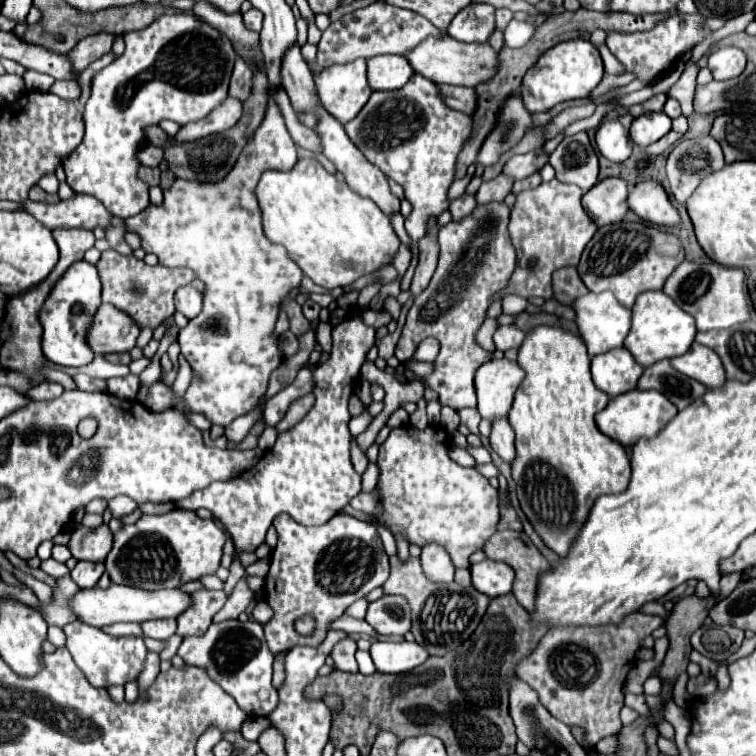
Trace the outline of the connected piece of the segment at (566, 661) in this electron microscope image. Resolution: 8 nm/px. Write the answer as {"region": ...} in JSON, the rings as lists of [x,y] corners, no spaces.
{"region":[[[641,611],[627,615],[619,625],[601,625],[601,627],[561,627],[561,629],[549,629],[547,635],[539,641],[535,651],[521,659],[517,663],[517,677],[525,683],[529,683],[537,695],[539,701],[545,705],[545,709],[559,721],[563,721],[569,727],[581,727],[583,739],[589,747],[595,747],[599,739],[609,737],[613,733],[619,733],[621,719],[619,711],[625,705],[623,703],[623,685],[629,675],[629,671],[635,665],[635,653],[641,649],[641,641],[649,637],[659,625],[663,623],[661,617],[645,615]]]}

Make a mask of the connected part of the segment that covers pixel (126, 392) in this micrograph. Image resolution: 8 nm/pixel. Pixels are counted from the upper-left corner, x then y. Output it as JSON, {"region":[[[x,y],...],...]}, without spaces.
{"region":[[[129,373],[125,377],[115,377],[115,379],[107,379],[107,391],[111,395],[115,395],[117,399],[129,399],[133,401],[135,391],[139,389],[139,377]]]}

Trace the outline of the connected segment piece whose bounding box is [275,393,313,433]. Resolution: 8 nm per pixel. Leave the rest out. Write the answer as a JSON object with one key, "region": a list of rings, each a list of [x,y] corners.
{"region":[[[311,393],[299,397],[299,399],[295,399],[295,401],[289,405],[285,417],[275,425],[277,433],[285,433],[285,431],[291,429],[293,425],[297,425],[297,423],[309,413],[311,407],[313,407],[313,395],[311,395]]]}

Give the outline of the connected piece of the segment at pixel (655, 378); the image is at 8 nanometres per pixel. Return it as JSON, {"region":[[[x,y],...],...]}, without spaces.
{"region":[[[667,359],[647,367],[643,371],[637,387],[639,389],[655,389],[655,391],[663,393],[677,409],[685,409],[695,399],[703,397],[707,391],[707,387],[703,383],[673,369]]]}

